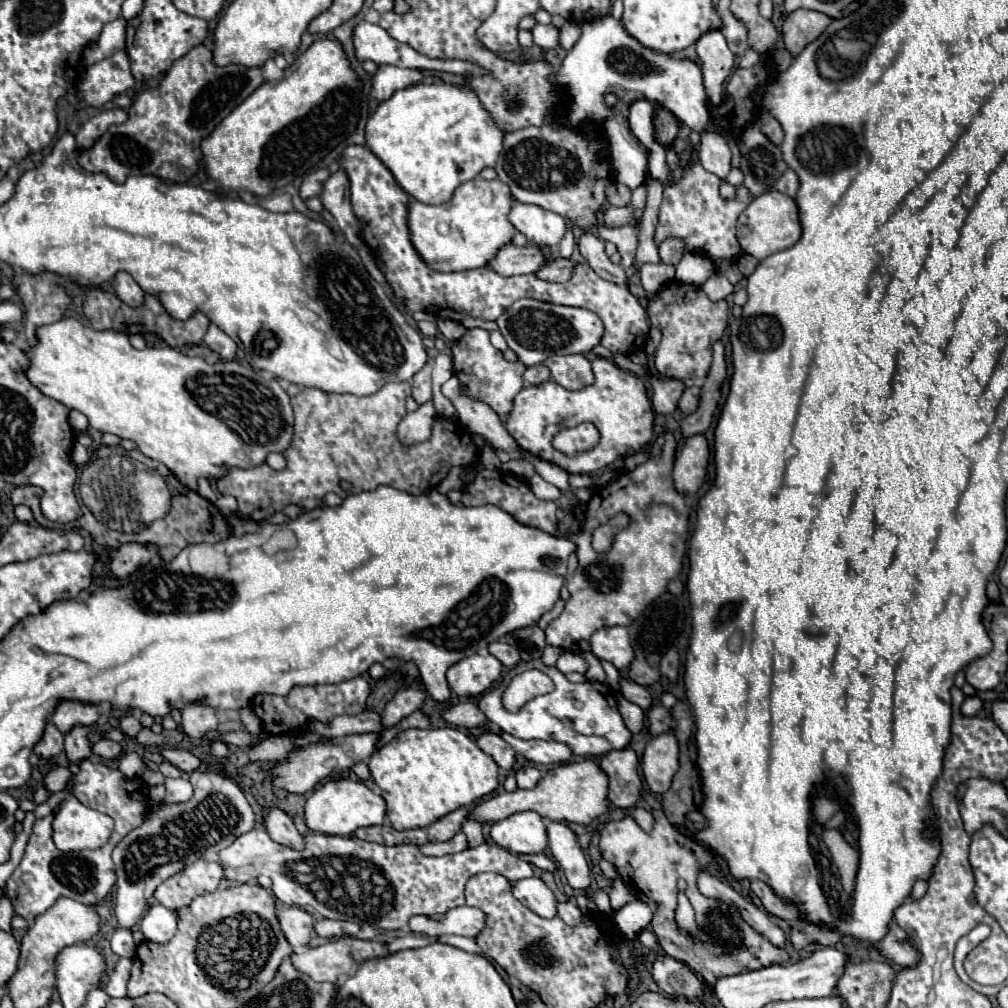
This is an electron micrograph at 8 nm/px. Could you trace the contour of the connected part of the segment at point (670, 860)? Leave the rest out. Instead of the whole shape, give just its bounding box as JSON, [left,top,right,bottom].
[600,811,790,987]

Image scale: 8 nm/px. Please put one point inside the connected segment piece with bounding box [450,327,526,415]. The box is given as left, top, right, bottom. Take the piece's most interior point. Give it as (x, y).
(484, 375)

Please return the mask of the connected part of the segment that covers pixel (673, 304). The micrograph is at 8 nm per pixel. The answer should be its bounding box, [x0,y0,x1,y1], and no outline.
[648,279,728,381]

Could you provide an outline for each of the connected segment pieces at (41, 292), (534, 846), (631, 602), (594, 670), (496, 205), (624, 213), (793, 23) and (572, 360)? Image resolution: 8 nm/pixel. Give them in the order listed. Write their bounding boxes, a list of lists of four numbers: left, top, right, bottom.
[[14,271,72,347],[490,811,548,855],[546,489,688,651],[582,653,606,681],[408,177,516,271],[608,207,632,227],[782,9,832,57],[544,355,594,391]]

